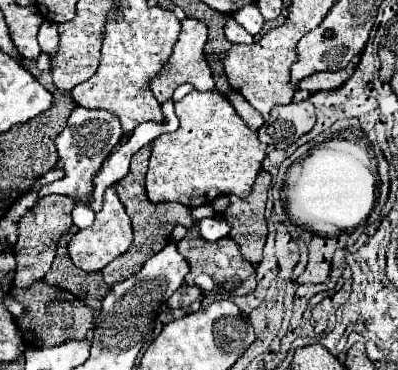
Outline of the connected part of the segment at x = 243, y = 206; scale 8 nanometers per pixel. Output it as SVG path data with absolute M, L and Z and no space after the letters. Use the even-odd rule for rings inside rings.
M260 170L256 182L246 198L228 196L228 208L224 210L224 218L232 224L230 238L240 246L244 260L258 264L262 260L262 248L266 242L266 220L264 220L264 206L266 206L266 192L270 186L270 174Z

